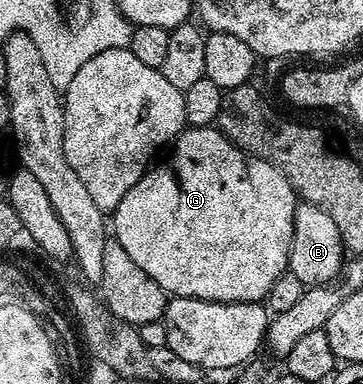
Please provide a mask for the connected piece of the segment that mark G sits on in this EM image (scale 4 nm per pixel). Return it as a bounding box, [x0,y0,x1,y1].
[113,127,297,303]

